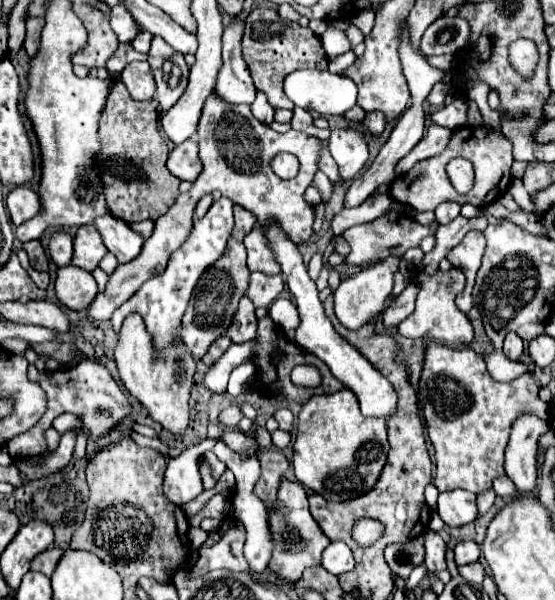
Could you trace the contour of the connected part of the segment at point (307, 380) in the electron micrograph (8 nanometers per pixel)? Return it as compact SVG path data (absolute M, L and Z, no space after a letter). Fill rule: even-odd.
M297 365L291 371L291 383L304 387L316 387L321 383L321 375L311 365Z

